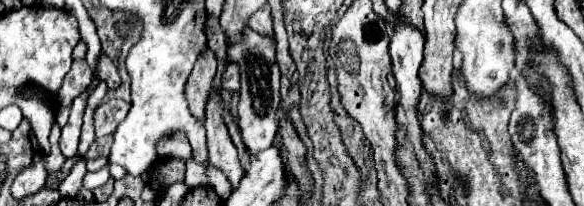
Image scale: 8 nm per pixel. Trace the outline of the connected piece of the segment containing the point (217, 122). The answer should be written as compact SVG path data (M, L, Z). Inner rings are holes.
M211 88L209 100L205 106L205 130L207 130L207 148L209 148L209 164L225 172L233 188L243 178L243 166L237 156L237 148L233 146L227 126L223 124L223 114L225 110L225 100L217 88Z

